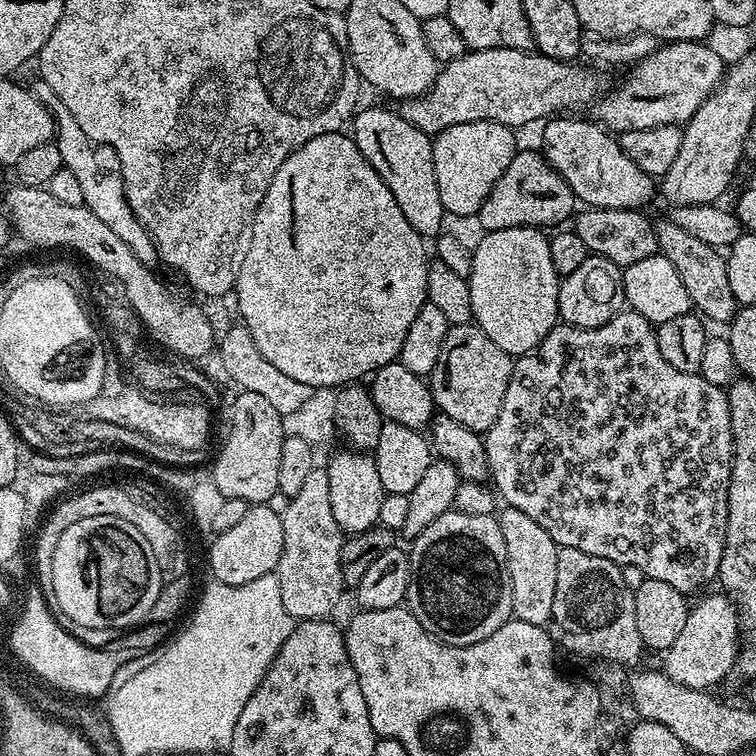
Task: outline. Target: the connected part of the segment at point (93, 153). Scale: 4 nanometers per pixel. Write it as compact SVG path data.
M37 79L35 83L36 85L31 85L30 90L38 98L38 102L42 102L42 106L50 110L52 121L56 123L54 143L58 146L58 154L62 154L64 167L69 168L82 186L84 207L91 210L101 222L106 222L106 226L110 226L110 230L114 230L114 234L118 234L118 238L126 242L126 246L134 252L141 263L147 266L155 265L158 260L156 244L148 231L138 222L134 210L130 210L124 193L124 179L120 173L118 154L109 144L97 144L96 141L88 139L86 130L78 126L74 114L70 114L70 110L62 106L58 94L50 90L45 80Z

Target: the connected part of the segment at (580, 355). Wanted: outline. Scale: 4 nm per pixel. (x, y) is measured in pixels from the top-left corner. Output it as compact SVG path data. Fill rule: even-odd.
M622 311L613 320L597 328L576 328L573 324L557 323L556 327L550 330L550 334L546 334L546 338L542 338L542 342L537 348L530 350L525 356L515 357L510 374L510 386L506 386L506 398L502 398L502 410L498 410L498 422L494 422L494 426L490 426L490 430L483 437L483 442L488 459L488 474L499 499L507 507L522 510L522 514L534 518L534 522L538 522L538 526L542 526L542 530L546 530L546 534L550 534L550 538L554 538L554 542L560 548L586 550L586 554L598 554L598 558L606 558L621 566L636 566L642 570L642 574L647 579L667 582L670 586L674 586L674 590L685 594L693 594L692 592L698 591L703 584L708 584L711 580L713 583L719 577L722 550L726 542L726 526L728 525L728 483L732 473L732 431L730 430L728 393L718 386L710 386L710 382L706 382L698 374L674 370L674 366L670 366L670 362L666 362L666 358L662 358L662 350L658 350L655 327L649 320L639 316L637 312Z

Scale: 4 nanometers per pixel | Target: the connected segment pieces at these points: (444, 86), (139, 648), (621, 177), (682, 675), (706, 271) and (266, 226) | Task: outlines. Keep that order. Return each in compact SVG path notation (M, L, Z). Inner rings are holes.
M478 48L465 51L464 55L443 65L437 71L436 81L422 96L401 103L398 111L410 126L418 126L418 130L435 134L450 126L458 126L462 122L475 120L493 120L502 126L520 130L523 124L532 124L535 120L547 121L555 117L563 108L580 108L583 104L591 105L601 95L600 76L595 67L585 66L580 62L555 60L549 56L541 56L535 50L523 52L513 48Z
M39 588L32 592L28 607L21 608L21 611L24 616L22 621L18 622L20 627L16 628L15 646L20 656L24 656L23 667L40 679L37 681L72 698L94 698L90 696L100 695L103 697L110 682L114 682L114 674L118 674L118 670L122 670L126 662L154 651L170 636L168 624L144 622L125 631L121 635L124 637L121 638L120 644L112 644L109 648L91 648L91 643L71 636L69 632L62 630L62 626L58 626L53 609Z
M552 118L543 125L542 155L554 171L562 176L581 205L590 208L643 209L658 192L653 177L647 176L620 149L619 139L599 123L588 120Z
M719 595L708 596L697 604L695 601L689 607L682 634L678 634L674 646L670 646L662 656L665 676L699 692L715 689L715 684L735 669L736 658L742 651L742 625L738 613L727 595Z
M669 218L657 219L655 225L659 255L666 257L670 266L678 270L678 278L682 278L686 294L690 294L693 309L705 321L713 320L721 326L731 322L737 314L738 305L734 298L734 290L730 290L727 259L717 249L706 245L689 231L682 230L682 227L676 226Z
M343 131L318 134L318 138L310 138L310 142L306 142L284 159L282 166L278 166L256 215L250 221L250 235L247 240L248 253L245 254L244 261L242 256L236 269L234 285L236 308L240 311L239 319L242 325L250 332L255 345L271 365L282 370L287 377L304 382L312 388L328 387L339 390L346 384L363 381L369 374L393 363L399 357L402 342L406 342L406 330L410 330L410 322L414 322L418 310L422 310L422 306L428 299L426 274L430 260L429 257L424 257L426 240L425 237L417 234L414 226L410 226L410 222L406 222L406 214L402 214L402 206L394 202L394 194L390 194L386 182L382 182L374 166L370 166L362 150L358 150L356 141L351 135Z

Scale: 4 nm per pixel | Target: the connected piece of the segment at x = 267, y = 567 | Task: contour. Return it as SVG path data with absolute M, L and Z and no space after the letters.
M267 503L250 506L246 514L225 532L215 533L212 545L208 548L208 568L212 571L211 579L226 586L242 586L246 582L254 582L254 578L262 578L275 572L282 558L282 516Z

